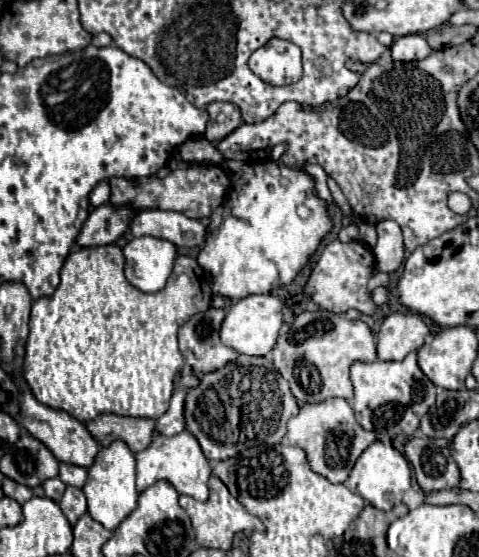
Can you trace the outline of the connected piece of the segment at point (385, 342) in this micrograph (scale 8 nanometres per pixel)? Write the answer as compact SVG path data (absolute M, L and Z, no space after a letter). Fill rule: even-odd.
M392 313L378 331L378 359L400 361L410 351L418 351L430 335L428 325L418 313Z

